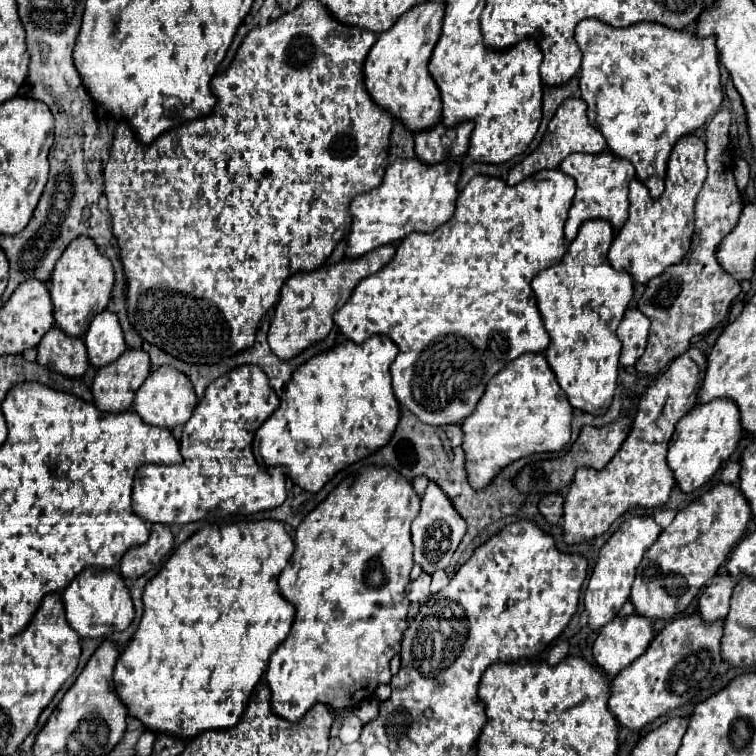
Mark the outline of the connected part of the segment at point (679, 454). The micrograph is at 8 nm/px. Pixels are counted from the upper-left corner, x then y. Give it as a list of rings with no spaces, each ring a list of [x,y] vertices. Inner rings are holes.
[[[713,399],[709,403],[697,403],[689,415],[681,417],[675,425],[667,455],[669,467],[673,469],[681,491],[691,493],[699,489],[707,479],[711,479],[713,473],[721,467],[721,463],[733,455],[741,435],[743,427],[739,421],[739,407],[731,399]]]

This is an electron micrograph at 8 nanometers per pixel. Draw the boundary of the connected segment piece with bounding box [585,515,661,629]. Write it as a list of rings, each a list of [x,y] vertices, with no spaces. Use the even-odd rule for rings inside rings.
[[[633,515],[603,545],[603,549],[599,551],[597,565],[593,567],[587,591],[585,591],[585,609],[589,615],[591,629],[599,629],[599,627],[607,625],[619,613],[619,609],[623,607],[623,603],[629,597],[637,567],[639,567],[645,551],[657,541],[659,533],[661,533],[661,527],[655,523],[655,519],[651,515],[641,515],[641,517]]]

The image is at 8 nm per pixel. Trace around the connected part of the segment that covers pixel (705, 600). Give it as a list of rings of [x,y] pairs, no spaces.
[[[727,573],[717,575],[713,583],[705,587],[705,591],[699,597],[699,613],[705,621],[717,621],[727,615],[733,587],[735,587],[735,579]]]

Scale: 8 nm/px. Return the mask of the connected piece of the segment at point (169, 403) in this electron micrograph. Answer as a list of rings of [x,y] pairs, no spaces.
[[[169,365],[157,367],[149,373],[149,377],[145,379],[143,387],[139,387],[137,395],[135,395],[135,405],[133,409],[141,415],[141,419],[149,425],[157,425],[157,427],[167,427],[173,429],[175,425],[183,425],[187,423],[187,419],[191,417],[193,409],[197,405],[197,395],[193,389],[193,383],[189,381],[189,377]]]

